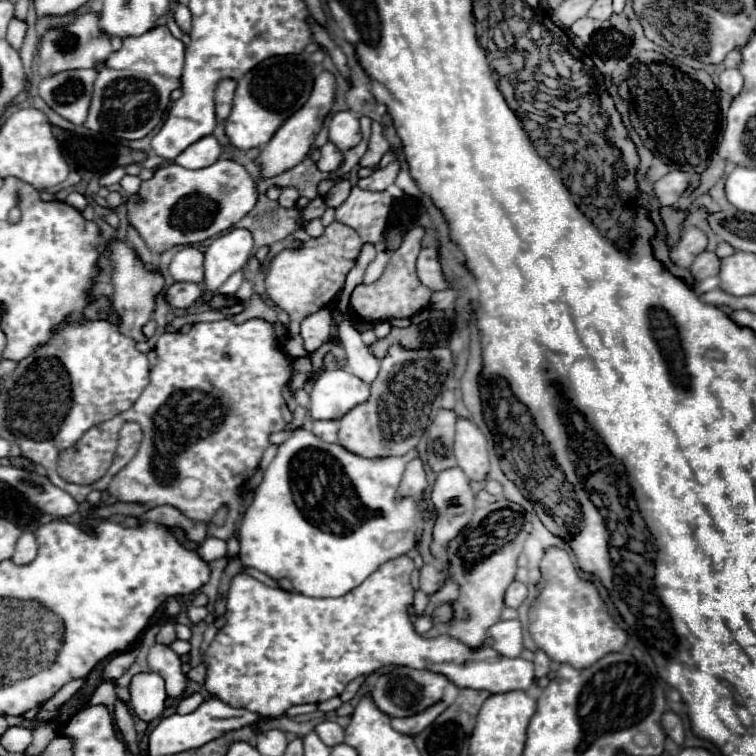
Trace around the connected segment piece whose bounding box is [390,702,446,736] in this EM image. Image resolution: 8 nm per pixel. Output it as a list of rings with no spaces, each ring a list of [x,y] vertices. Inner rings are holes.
[[[438,702],[434,706],[430,706],[428,710],[416,714],[416,716],[408,716],[408,718],[392,718],[390,724],[396,732],[406,734],[406,736],[416,736],[420,734],[426,726],[430,726],[434,722],[434,718],[438,718],[438,714],[442,714],[442,710],[446,710],[446,702]]]

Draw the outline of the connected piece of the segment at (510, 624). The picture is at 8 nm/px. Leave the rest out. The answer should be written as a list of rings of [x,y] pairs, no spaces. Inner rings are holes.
[[[502,620],[502,622],[494,624],[488,630],[486,646],[494,648],[496,652],[500,652],[502,656],[508,656],[508,658],[520,656],[520,652],[524,650],[520,622],[518,620]]]

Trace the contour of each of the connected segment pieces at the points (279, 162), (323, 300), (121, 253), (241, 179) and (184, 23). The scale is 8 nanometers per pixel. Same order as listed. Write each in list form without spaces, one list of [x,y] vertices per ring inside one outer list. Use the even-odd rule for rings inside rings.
[[[320,72],[320,76],[314,82],[314,90],[306,102],[306,106],[302,106],[302,110],[294,112],[280,128],[278,134],[274,134],[274,138],[262,148],[260,156],[256,158],[256,166],[260,168],[260,176],[262,178],[272,178],[282,174],[284,170],[296,166],[300,160],[304,160],[312,148],[312,142],[318,134],[318,130],[322,128],[324,118],[328,116],[330,108],[332,108],[332,100],[334,100],[334,76],[330,72]]]
[[[332,222],[324,228],[324,234],[320,238],[310,238],[300,248],[286,248],[270,260],[266,274],[266,294],[276,306],[286,310],[290,316],[290,324],[286,328],[286,342],[282,346],[290,356],[306,354],[302,350],[302,336],[298,334],[300,322],[306,316],[324,308],[340,292],[346,274],[354,268],[354,260],[358,258],[360,246],[362,240],[354,228],[340,222]]]
[[[112,240],[108,246],[110,262],[112,262],[112,306],[120,316],[120,330],[122,334],[134,338],[136,342],[144,342],[146,336],[142,334],[142,326],[152,318],[156,308],[156,296],[164,288],[164,276],[158,270],[148,270],[146,264],[140,260],[136,250],[122,240]]]
[[[218,160],[212,166],[200,170],[188,170],[178,164],[170,164],[166,168],[156,170],[154,178],[142,182],[140,192],[128,198],[126,208],[128,208],[128,222],[140,232],[146,246],[152,252],[160,254],[172,246],[186,246],[218,236],[220,232],[234,226],[240,218],[244,218],[256,206],[256,202],[258,202],[258,190],[246,168],[234,160]]]
[[[180,4],[180,6],[176,8],[176,12],[174,12],[174,18],[176,18],[178,26],[180,26],[184,32],[190,32],[192,14],[190,14],[190,10],[188,10],[188,6],[186,6],[186,4]]]

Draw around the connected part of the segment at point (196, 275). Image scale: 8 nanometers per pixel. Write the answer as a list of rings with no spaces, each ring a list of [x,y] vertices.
[[[186,246],[172,258],[170,274],[178,282],[196,282],[196,284],[200,284],[200,282],[204,282],[202,260],[204,260],[204,254],[198,248]]]

